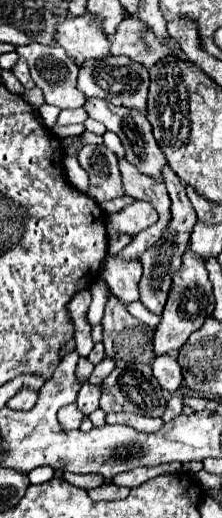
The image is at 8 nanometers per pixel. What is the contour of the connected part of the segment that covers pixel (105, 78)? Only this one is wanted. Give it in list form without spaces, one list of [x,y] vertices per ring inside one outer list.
[[[108,55],[100,61],[84,61],[78,71],[78,83],[76,87],[86,95],[86,97],[100,97],[110,101],[112,105],[122,105],[122,107],[132,107],[138,111],[146,111],[146,93],[148,93],[150,77],[148,69],[140,63],[134,63],[128,57],[122,55]]]

